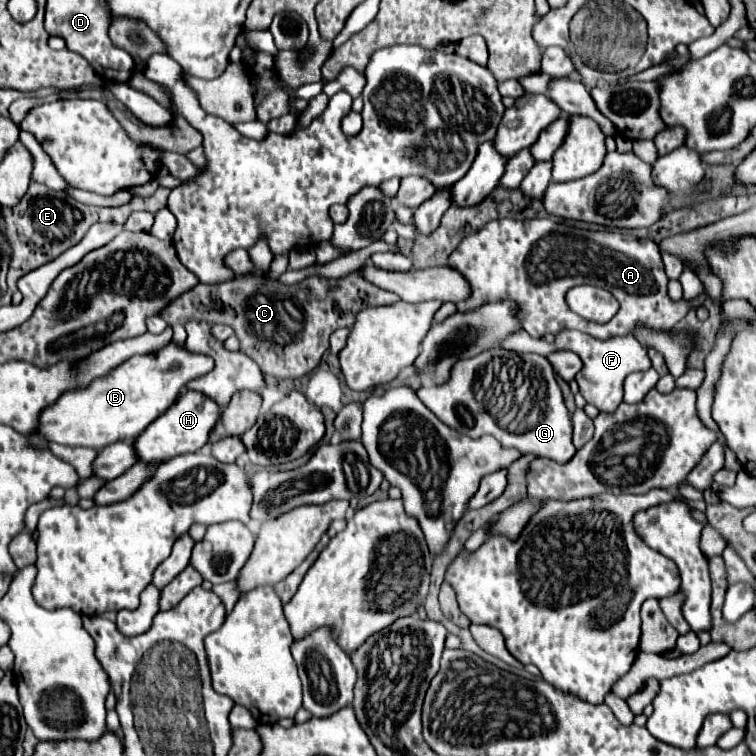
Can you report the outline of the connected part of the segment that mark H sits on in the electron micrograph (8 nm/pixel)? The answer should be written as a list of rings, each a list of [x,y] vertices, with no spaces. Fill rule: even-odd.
[[[186,390],[164,412],[164,416],[158,416],[158,420],[154,420],[154,424],[150,424],[150,428],[146,428],[146,432],[142,432],[142,436],[134,440],[134,452],[138,460],[146,464],[158,464],[174,456],[196,452],[208,442],[208,434],[216,422],[218,422],[218,404],[202,392]]]

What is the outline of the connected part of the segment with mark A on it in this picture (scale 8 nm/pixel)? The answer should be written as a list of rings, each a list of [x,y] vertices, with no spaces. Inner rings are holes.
[[[492,220],[476,234],[466,236],[450,256],[450,266],[462,272],[472,286],[470,300],[458,302],[460,312],[476,310],[488,302],[512,300],[518,306],[518,322],[532,336],[558,334],[564,328],[586,332],[594,338],[612,338],[630,334],[636,324],[654,330],[672,330],[692,308],[704,304],[706,296],[700,294],[692,300],[670,300],[668,278],[664,272],[658,244],[650,238],[634,238],[620,232],[592,232],[568,228],[554,220]],[[564,282],[592,282],[594,286],[608,288],[620,302],[618,314],[606,322],[586,322],[564,306]]]

